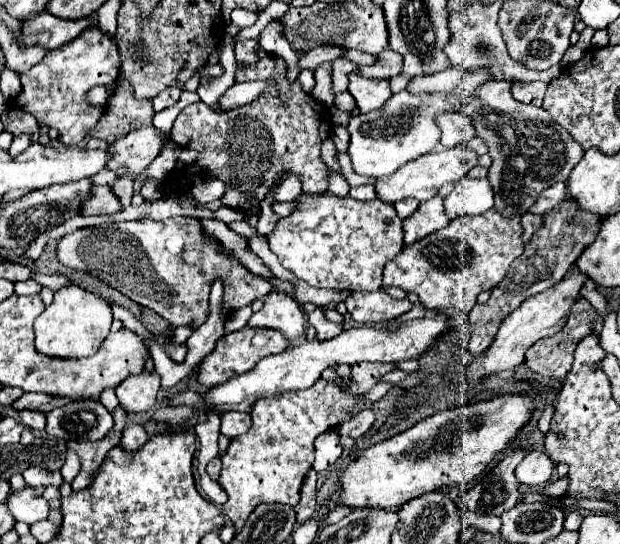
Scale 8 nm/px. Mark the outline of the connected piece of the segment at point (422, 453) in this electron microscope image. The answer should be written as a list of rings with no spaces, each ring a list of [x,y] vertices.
[[[505,393],[489,401],[451,407],[419,421],[411,429],[365,449],[341,473],[341,505],[347,507],[401,507],[403,503],[441,489],[473,483],[487,465],[529,423],[535,403],[529,395]]]

